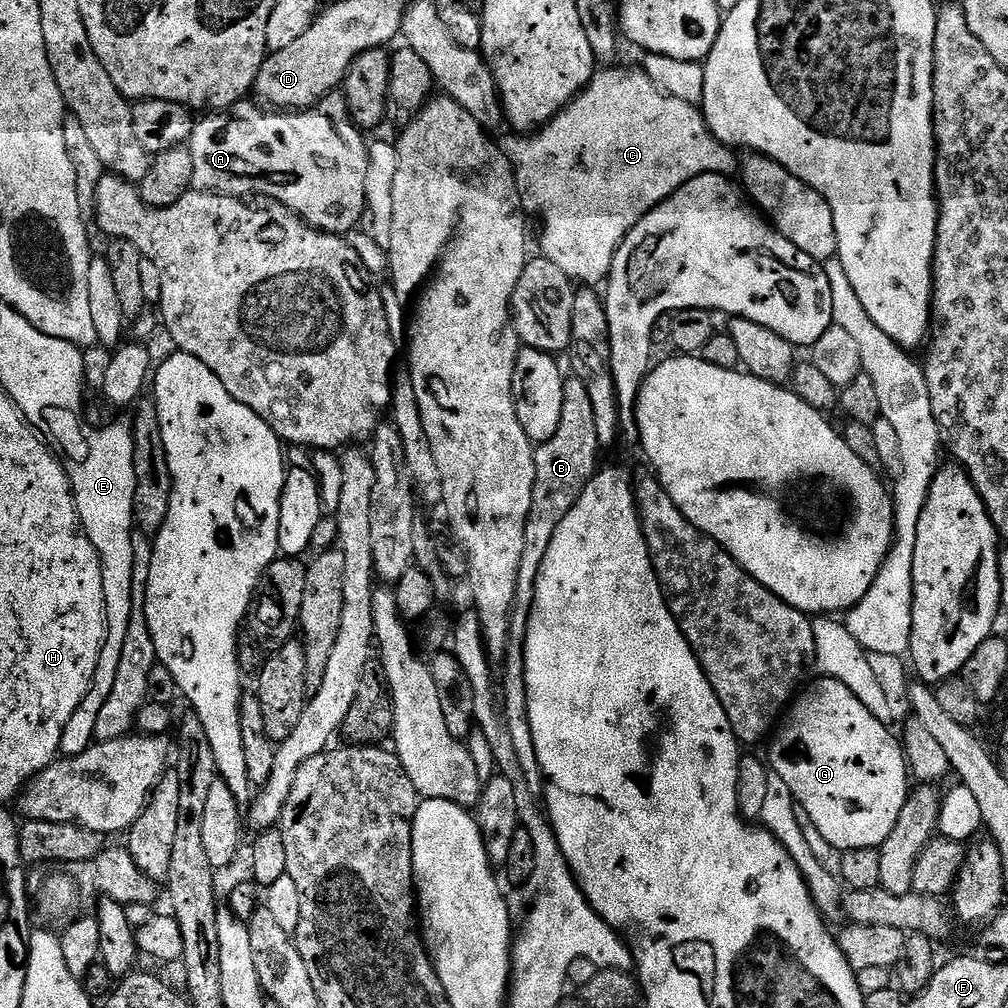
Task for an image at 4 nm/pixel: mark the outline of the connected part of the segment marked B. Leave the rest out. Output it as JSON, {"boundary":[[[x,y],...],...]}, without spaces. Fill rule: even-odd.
{"boundary":[[[569,375],[562,386],[562,418],[558,418],[558,430],[554,430],[554,438],[539,445],[534,452],[536,458],[534,494],[530,502],[530,514],[526,518],[526,542],[522,546],[522,563],[518,566],[518,586],[514,594],[512,613],[508,619],[510,622],[508,645],[502,661],[502,667],[504,667],[503,719],[506,729],[510,732],[519,765],[522,766],[526,786],[530,786],[530,794],[538,798],[544,795],[545,782],[544,772],[540,769],[538,762],[538,750],[534,750],[534,734],[530,730],[528,699],[526,698],[524,639],[528,629],[528,615],[532,609],[538,570],[542,570],[542,558],[546,558],[550,538],[554,538],[554,530],[558,530],[562,518],[570,514],[574,502],[578,502],[582,490],[596,475],[598,471],[596,459],[599,458],[600,451],[602,451],[602,445],[594,423],[594,405],[590,402],[590,394],[576,375]]]}

